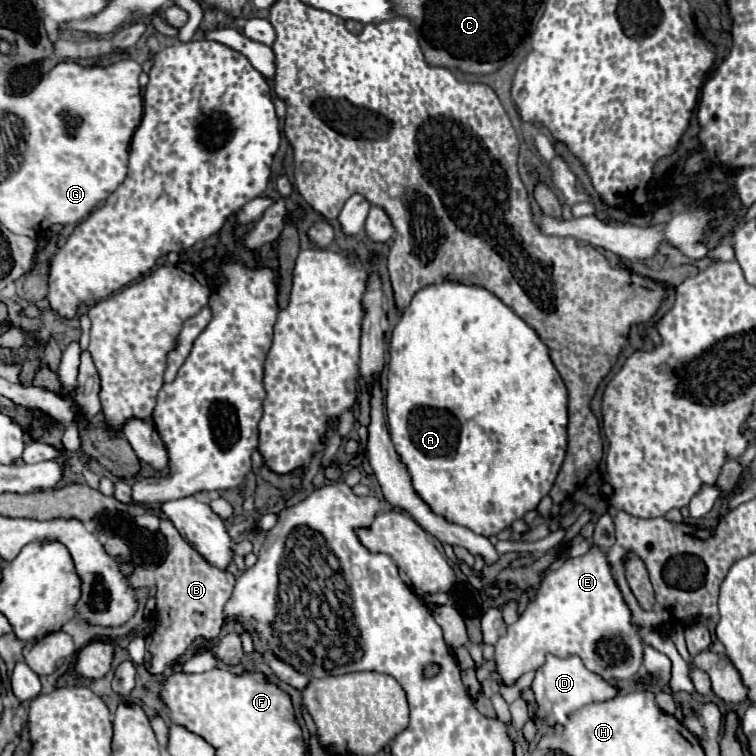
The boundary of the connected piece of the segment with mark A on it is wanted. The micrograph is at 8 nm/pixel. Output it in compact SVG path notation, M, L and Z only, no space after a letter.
M444 280L440 284L430 284L422 288L420 292L416 292L410 306L402 312L400 322L392 332L388 388L386 388L386 414L388 414L388 432L392 444L402 464L408 468L416 494L432 508L432 512L444 516L452 524L470 528L474 534L496 536L498 532L508 528L514 520L520 520L526 512L534 510L538 502L550 492L556 474L562 466L562 460L566 456L566 424L568 424L566 404L568 404L568 394L564 382L556 372L556 366L548 356L548 348L540 340L538 332L526 320L516 316L516 312L508 308L500 298L496 298L492 292L488 292L482 286L472 286L472 284L468 286L468 284Z

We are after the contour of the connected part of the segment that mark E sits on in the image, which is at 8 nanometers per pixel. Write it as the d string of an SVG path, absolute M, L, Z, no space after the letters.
M590 542L590 550L586 554L568 558L560 568L548 572L542 578L540 590L536 590L536 594L528 600L518 622L508 626L506 634L496 642L496 652L494 652L496 670L502 674L504 684L514 684L518 676L536 670L538 666L544 664L546 654L552 654L558 658L578 656L590 672L596 672L610 684L618 680L630 680L638 674L642 666L642 656L644 656L642 632L644 630L632 622L632 612L624 602L620 586L616 584L616 578L612 574L612 564L608 562L608 548Z

